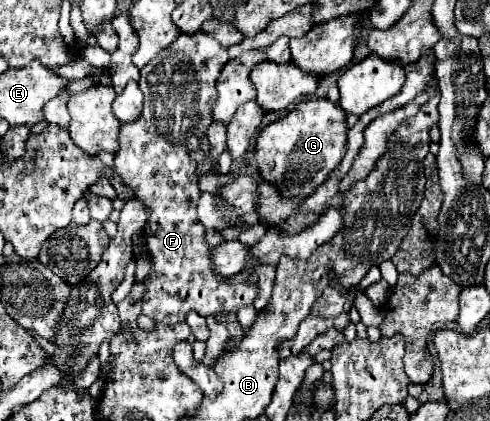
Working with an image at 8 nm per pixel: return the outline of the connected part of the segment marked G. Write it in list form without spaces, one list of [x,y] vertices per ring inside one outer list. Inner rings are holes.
[[[326,98],[298,102],[284,118],[268,124],[256,140],[254,156],[262,180],[272,184],[284,198],[312,196],[342,160],[346,152],[346,130],[346,114],[338,104]]]

